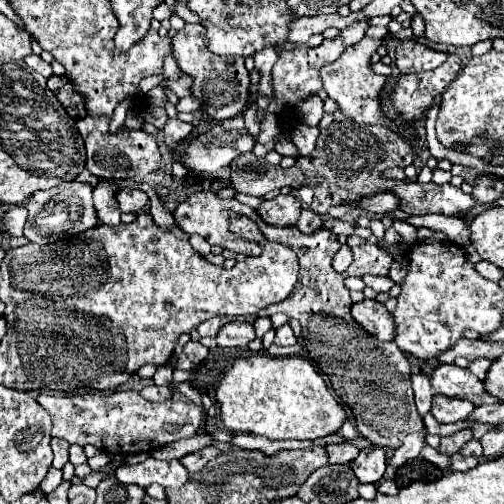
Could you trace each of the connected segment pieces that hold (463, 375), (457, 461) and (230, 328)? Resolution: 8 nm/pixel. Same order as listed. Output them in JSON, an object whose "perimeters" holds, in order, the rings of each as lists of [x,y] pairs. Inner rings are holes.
{"perimeters":[[[[439,365],[433,373],[431,385],[437,393],[447,397],[469,397],[485,393],[483,381],[479,381],[469,369],[461,369],[457,365]]],[[[459,453],[451,455],[451,471],[459,471],[459,473],[465,473],[469,469],[473,469],[481,459],[477,457],[463,457]]],[[[231,321],[221,327],[217,335],[219,347],[247,347],[255,339],[255,329],[247,321]]]]}

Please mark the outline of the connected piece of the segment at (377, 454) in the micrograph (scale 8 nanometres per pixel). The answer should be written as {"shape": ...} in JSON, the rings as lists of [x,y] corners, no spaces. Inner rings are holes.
{"shape":[[[365,447],[349,467],[361,483],[377,483],[385,473],[385,453],[381,447]]]}

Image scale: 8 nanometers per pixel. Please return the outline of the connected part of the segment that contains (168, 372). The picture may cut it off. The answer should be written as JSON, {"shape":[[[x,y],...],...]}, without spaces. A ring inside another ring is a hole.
{"shape":[[[166,364],[162,367],[157,368],[153,376],[155,385],[157,386],[167,386],[172,381],[173,377],[173,367],[170,364]]]}

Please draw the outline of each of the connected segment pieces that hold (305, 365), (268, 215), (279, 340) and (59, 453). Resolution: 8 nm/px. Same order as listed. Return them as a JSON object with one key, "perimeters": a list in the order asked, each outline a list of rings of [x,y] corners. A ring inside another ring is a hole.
{"perimeters":[[[[253,353],[247,359],[237,359],[231,371],[225,373],[215,397],[221,407],[221,419],[231,433],[313,441],[337,433],[347,419],[343,405],[337,403],[323,377],[303,357]]],[[[277,195],[271,201],[263,201],[255,211],[269,225],[275,227],[297,225],[301,213],[301,201],[295,195]]],[[[289,323],[275,329],[275,345],[295,345],[295,343],[297,343],[297,337],[289,327]]],[[[53,439],[51,441],[51,449],[53,449],[53,455],[55,455],[53,467],[61,469],[69,461],[69,443],[63,441],[63,439]]]]}

